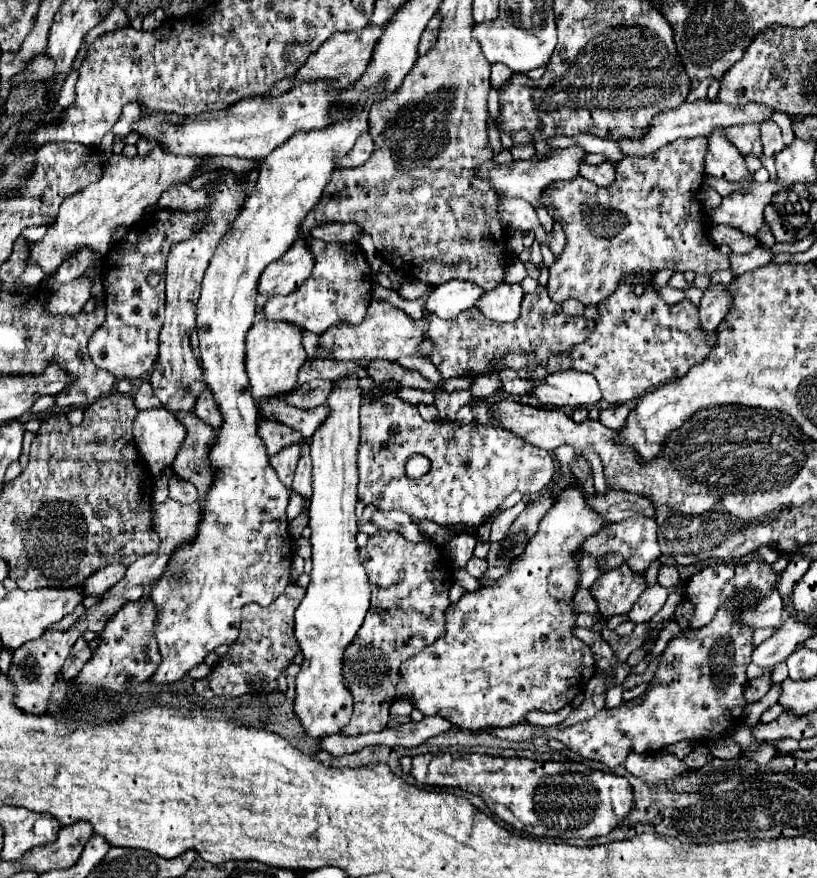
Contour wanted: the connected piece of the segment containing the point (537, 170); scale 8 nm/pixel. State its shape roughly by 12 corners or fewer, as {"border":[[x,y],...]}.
{"border":[[579,144],[529,160],[477,168],[497,194],[537,208],[551,182],[573,180],[587,150]]}

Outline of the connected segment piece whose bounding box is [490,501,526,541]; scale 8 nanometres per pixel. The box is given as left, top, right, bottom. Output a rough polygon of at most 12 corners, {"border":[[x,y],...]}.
{"border":[[518,502],[492,523],[491,541],[502,540],[525,509]]}

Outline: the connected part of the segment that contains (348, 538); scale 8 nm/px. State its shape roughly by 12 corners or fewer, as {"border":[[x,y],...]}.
{"border":[[361,388],[311,438],[313,572],[295,612],[305,734],[351,720],[343,656],[369,610],[357,556]]}

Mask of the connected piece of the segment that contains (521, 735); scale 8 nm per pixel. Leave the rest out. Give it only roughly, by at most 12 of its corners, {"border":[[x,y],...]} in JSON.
{"border":[[733,604],[671,640],[643,696],[573,726],[515,724],[611,770],[715,740],[747,704],[753,630]]}

